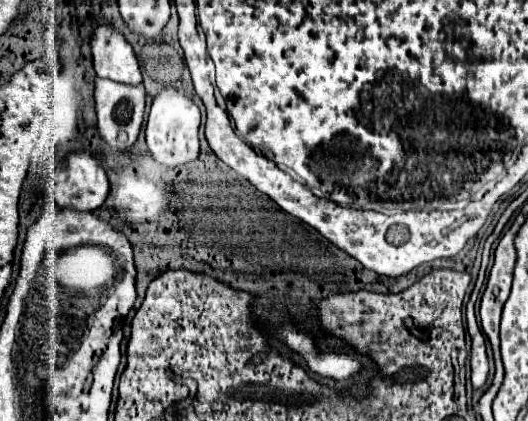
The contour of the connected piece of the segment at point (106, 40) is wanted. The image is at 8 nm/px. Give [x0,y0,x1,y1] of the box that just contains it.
[92,27,142,85]

